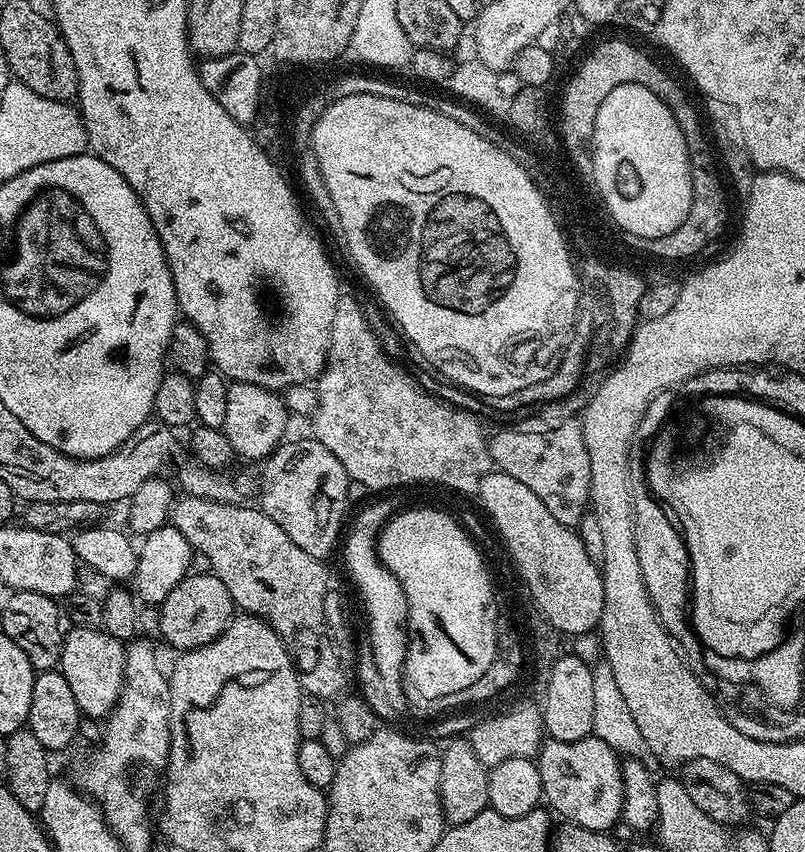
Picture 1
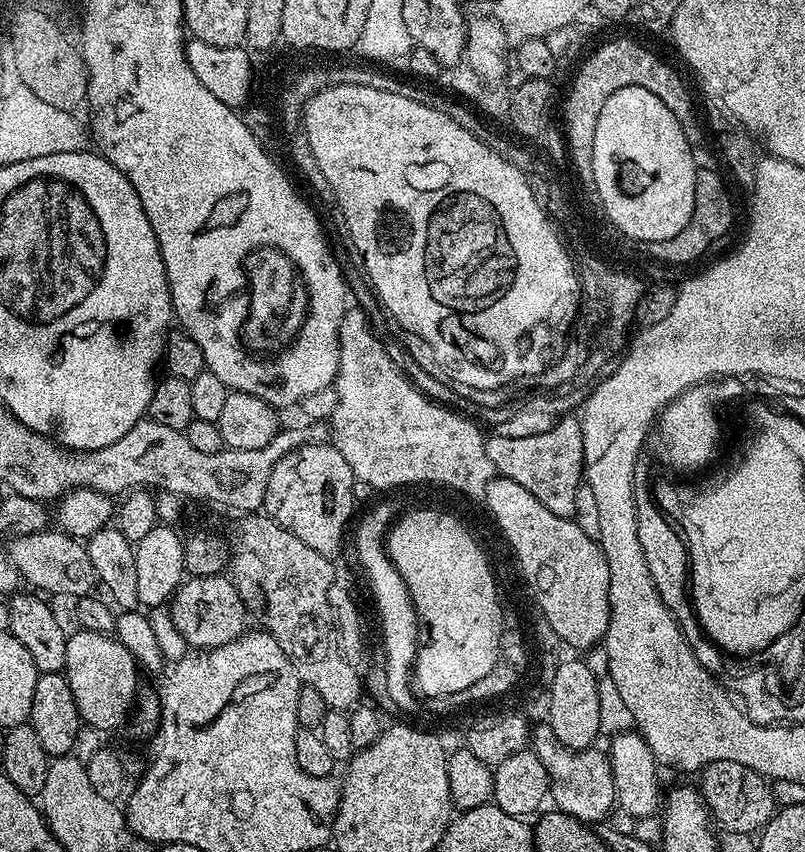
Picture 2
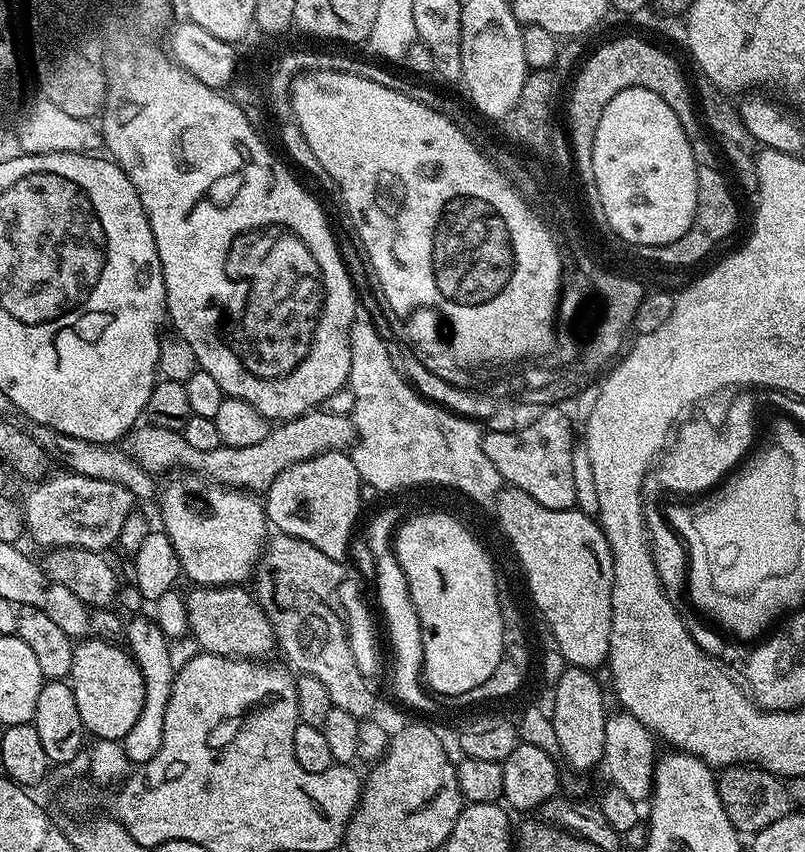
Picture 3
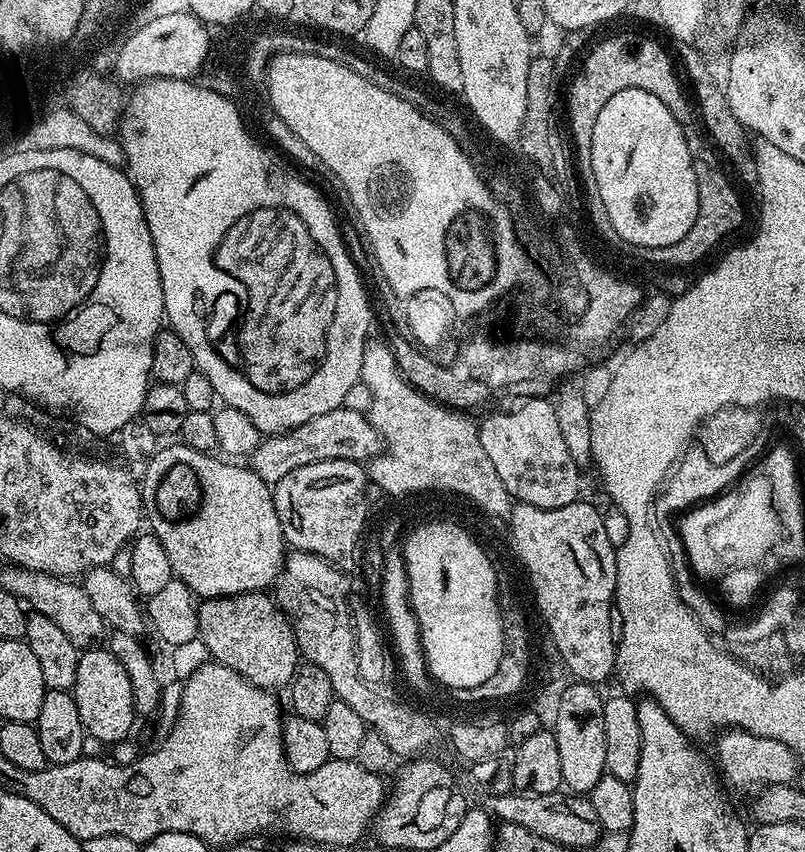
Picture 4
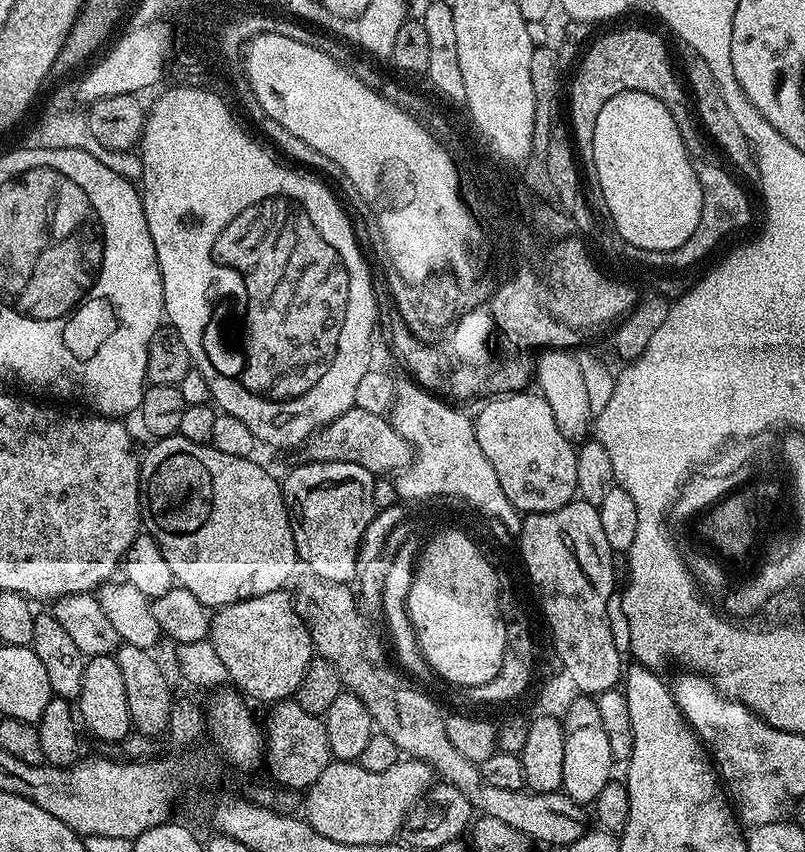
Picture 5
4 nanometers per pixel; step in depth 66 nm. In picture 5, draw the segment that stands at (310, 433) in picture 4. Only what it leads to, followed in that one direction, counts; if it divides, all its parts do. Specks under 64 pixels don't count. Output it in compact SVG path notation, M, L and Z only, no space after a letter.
M353 406L346 410L334 422L318 429L306 445L307 459L311 462L354 462L354 466L362 466L373 474L396 474L407 469L414 459L414 449L402 434L393 427L391 419L370 414L370 410L362 410Z

